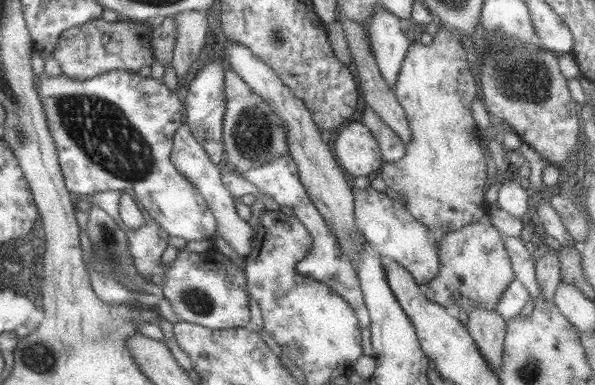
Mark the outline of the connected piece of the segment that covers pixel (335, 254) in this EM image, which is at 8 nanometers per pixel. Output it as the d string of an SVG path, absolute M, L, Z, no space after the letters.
M285 154L281 158L276 158L268 162L263 167L248 170L243 173L247 180L256 184L265 194L268 194L274 202L280 206L288 206L292 210L294 217L306 227L309 234L313 237L312 248L309 249L307 256L295 265L295 270L310 278L317 279L318 282L332 286L338 296L341 296L354 311L357 318L357 325L360 327L360 344L362 355L373 356L371 345L370 319L366 306L363 302L362 292L355 273L354 263L351 262L342 252L336 237L325 218L322 218L320 211L313 205L309 195L305 192L305 186L300 182L297 164Z

